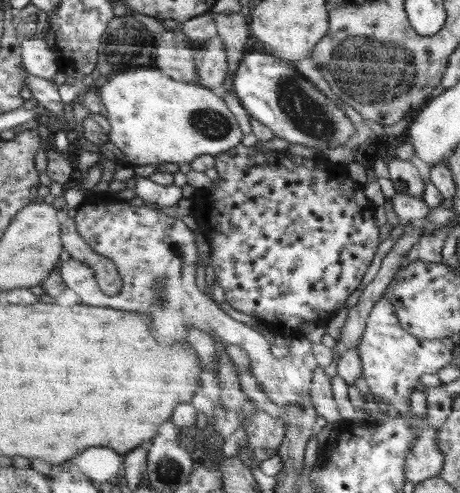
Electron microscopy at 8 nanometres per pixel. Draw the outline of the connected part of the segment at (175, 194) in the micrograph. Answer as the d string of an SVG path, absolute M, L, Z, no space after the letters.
M134 175L136 181L136 189L131 195L141 197L147 205L156 207L158 209L162 207L175 206L183 195L181 195L181 187L173 184L163 186L162 184L155 184L155 182L149 180L149 178L143 178L143 176Z

